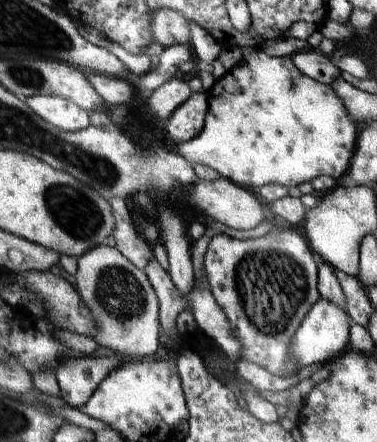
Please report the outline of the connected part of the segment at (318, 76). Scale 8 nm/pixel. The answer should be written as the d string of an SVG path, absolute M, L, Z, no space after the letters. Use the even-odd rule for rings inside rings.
M314 49L297 52L291 56L292 62L300 72L327 85L341 76L341 70L332 64L331 58L331 55Z

